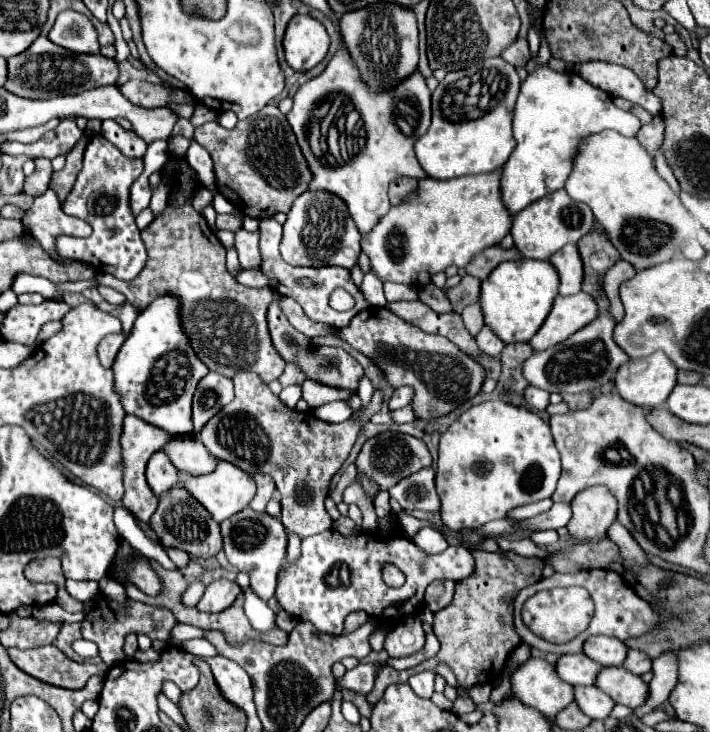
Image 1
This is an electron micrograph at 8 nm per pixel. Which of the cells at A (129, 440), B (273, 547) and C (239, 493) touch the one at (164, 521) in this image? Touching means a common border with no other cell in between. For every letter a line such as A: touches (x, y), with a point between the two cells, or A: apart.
A: touches (155, 509)
B: touches (222, 537)
C: touches (199, 502)

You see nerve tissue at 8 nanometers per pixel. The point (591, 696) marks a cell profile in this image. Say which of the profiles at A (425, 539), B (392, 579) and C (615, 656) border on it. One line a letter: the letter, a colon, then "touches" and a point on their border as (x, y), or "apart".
A: apart
B: apart
C: apart

